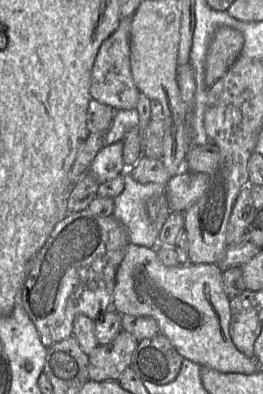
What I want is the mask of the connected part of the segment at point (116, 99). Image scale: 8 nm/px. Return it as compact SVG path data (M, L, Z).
M131 17L121 18L117 29L102 42L92 68L90 95L100 103L115 110L130 110L137 107L139 94L135 85L130 62Z

